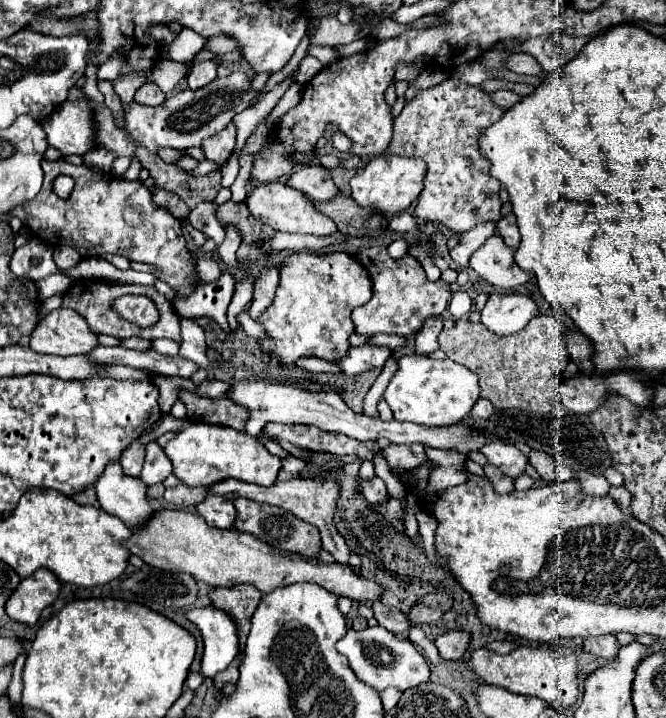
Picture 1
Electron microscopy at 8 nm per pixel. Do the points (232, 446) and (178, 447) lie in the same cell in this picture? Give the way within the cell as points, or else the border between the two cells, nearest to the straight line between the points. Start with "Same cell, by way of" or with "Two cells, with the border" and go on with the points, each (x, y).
Same cell, by way of (228, 452)

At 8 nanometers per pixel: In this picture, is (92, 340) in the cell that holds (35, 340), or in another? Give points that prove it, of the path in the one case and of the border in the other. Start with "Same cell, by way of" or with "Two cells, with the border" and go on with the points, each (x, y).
Same cell, by way of (62, 342)

